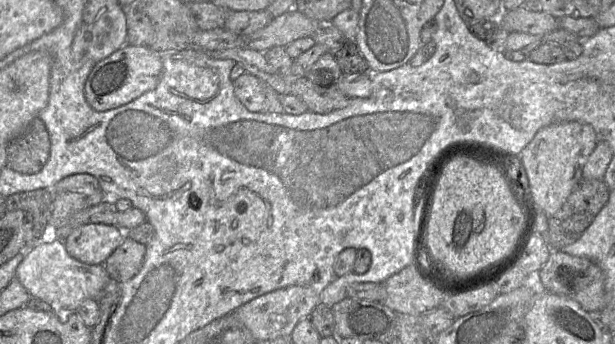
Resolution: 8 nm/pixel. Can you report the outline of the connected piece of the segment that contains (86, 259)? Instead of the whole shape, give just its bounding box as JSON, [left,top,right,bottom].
[64,223,125,265]

